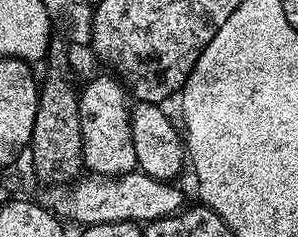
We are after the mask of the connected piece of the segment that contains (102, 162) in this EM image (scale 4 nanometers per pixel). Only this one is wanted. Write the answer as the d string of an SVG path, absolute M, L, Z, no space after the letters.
M104 74L108 75L94 76L79 92L84 165L93 175L128 175L138 167L132 144L130 96L115 74Z

